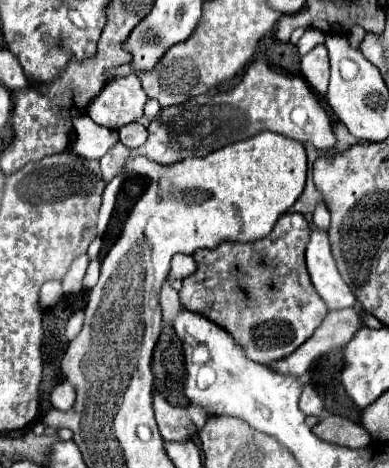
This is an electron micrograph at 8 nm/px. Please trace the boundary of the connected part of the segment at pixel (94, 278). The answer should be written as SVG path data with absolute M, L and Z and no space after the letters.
M98 258L89 263L85 277L83 279L83 288L85 290L90 290L97 284L100 276L100 266L101 264Z

